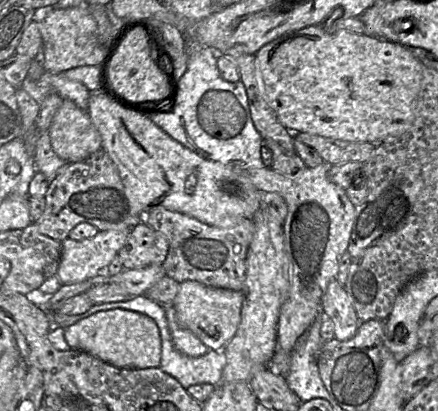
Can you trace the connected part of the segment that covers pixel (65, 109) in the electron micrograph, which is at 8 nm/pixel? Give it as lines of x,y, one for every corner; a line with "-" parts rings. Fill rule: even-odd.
63,100
55,114
50,139
55,153
67,163
86,159
102,145
87,109
78,107
71,100

